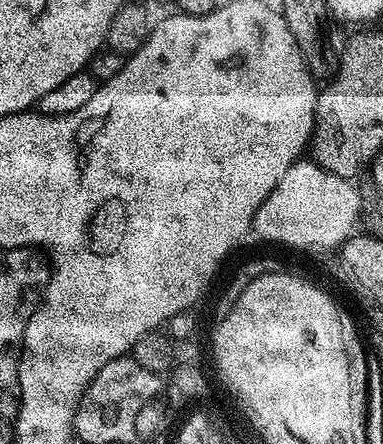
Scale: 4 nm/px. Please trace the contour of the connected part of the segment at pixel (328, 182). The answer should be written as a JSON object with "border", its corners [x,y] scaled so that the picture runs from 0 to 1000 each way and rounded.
{"border":[[[775,365],[736,392],[726,419],[689,450],[668,516],[715,541],[715,552],[822,550],[833,563],[885,561],[909,509],[940,495],[940,444],[919,405],[883,401],[812,365]]]}

